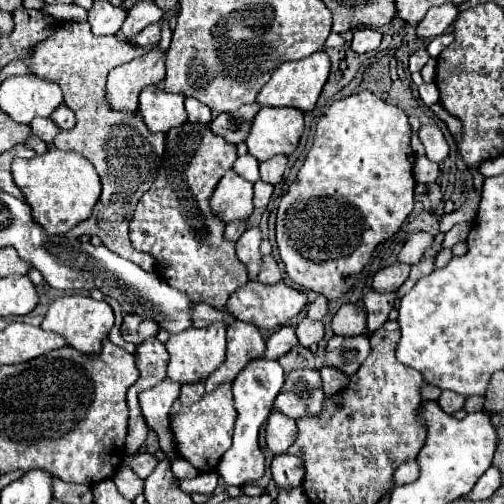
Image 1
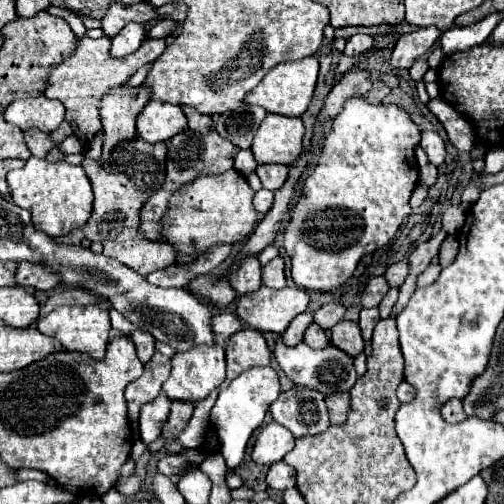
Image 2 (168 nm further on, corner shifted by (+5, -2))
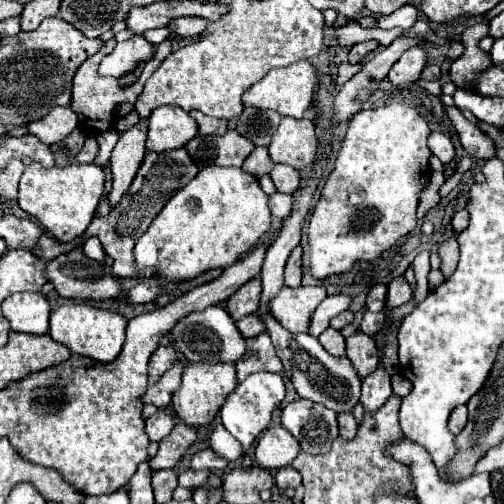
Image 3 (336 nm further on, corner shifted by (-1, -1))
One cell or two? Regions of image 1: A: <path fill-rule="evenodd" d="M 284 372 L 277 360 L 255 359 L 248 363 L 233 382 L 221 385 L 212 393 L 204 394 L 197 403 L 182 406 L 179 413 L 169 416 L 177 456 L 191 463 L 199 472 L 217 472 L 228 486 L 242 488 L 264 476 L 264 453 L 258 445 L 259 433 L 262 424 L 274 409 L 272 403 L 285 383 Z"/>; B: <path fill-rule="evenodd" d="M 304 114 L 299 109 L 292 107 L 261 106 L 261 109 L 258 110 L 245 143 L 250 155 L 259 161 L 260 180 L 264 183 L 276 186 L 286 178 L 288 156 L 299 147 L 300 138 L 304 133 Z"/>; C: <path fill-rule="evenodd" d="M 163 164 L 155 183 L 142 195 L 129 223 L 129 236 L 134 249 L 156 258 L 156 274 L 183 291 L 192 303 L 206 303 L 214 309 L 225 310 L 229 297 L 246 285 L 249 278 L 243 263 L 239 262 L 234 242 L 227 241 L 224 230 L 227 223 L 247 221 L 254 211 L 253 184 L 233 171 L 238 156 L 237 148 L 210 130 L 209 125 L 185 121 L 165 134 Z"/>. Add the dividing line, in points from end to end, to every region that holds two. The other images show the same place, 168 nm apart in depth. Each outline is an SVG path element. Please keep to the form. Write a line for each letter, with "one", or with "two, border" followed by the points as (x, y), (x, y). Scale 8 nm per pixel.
A: two, border (231, 383), (230, 397), (236, 413), (232, 441), (221, 456), (217, 471)
B: two, border (287, 156), (276, 154), (259, 162)
C: two, border (232, 169), (230, 168), (219, 179), (209, 196), (208, 202), (209, 209), (225, 224)

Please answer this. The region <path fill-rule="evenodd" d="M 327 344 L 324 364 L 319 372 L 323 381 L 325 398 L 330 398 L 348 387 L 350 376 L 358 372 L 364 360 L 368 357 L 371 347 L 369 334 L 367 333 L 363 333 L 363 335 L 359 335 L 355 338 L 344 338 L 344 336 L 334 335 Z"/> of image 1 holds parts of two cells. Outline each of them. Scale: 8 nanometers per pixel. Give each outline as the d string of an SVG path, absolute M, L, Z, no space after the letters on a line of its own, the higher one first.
M367 333L355 338L334 335L327 344L324 364L349 378L358 372L371 350L369 334Z
M323 364L319 372L323 381L325 398L337 395L339 391L344 390L349 385L349 377L330 366Z

